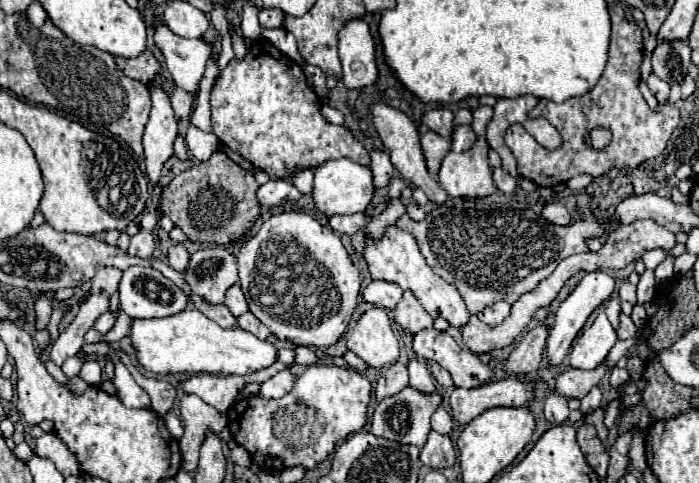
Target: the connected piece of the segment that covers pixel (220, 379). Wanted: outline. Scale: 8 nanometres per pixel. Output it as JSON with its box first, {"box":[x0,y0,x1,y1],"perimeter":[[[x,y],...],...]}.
{"box":[176,362,288,412],"perimeter":[[[276,362],[272,364],[270,368],[266,370],[260,370],[260,372],[254,372],[254,374],[248,374],[248,376],[214,376],[214,374],[192,374],[188,378],[182,378],[178,380],[176,384],[184,390],[184,392],[190,392],[190,394],[196,394],[200,396],[206,404],[214,406],[216,410],[220,412],[226,412],[228,410],[228,400],[234,402],[236,396],[238,396],[238,390],[242,386],[246,386],[248,382],[266,382],[270,376],[274,376],[276,372],[280,372],[282,368],[288,368],[288,364],[282,364],[282,362]]]}

